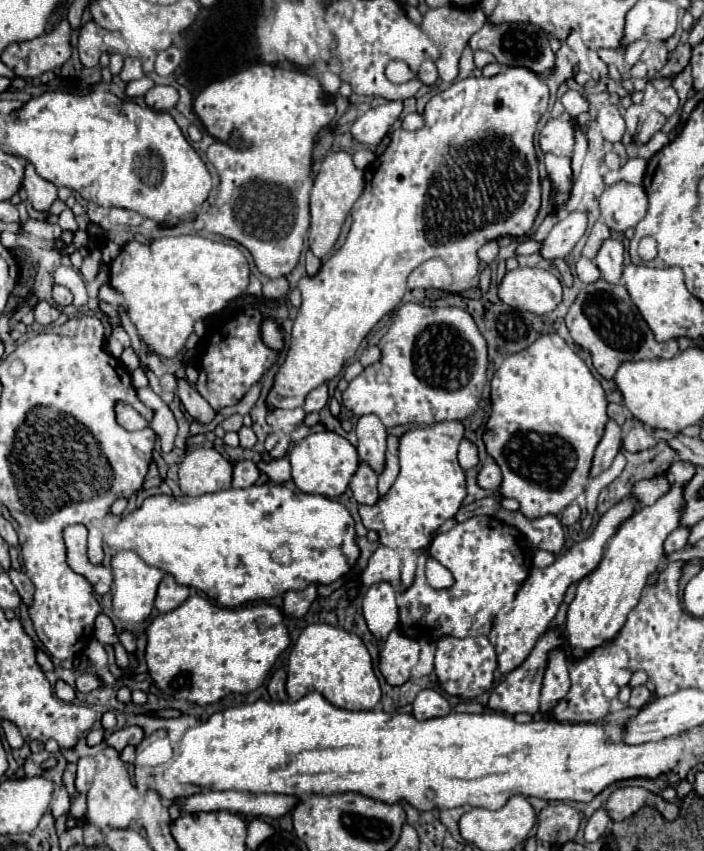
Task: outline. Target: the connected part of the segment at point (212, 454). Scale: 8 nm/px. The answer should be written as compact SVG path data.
M193 449L179 465L179 487L185 495L205 495L229 489L233 463L215 449Z

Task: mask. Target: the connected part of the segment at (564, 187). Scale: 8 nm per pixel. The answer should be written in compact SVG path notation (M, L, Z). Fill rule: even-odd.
M545 155L545 165L553 183L553 205L561 207L569 199L571 191L571 159Z

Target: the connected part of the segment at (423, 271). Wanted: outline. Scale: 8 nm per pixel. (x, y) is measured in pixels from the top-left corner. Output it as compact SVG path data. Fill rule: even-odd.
M429 259L419 265L407 281L409 289L447 289L449 287L449 267L441 259Z

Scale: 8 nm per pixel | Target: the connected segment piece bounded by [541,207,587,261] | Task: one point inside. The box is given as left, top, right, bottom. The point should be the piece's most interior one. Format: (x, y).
(570, 228)

